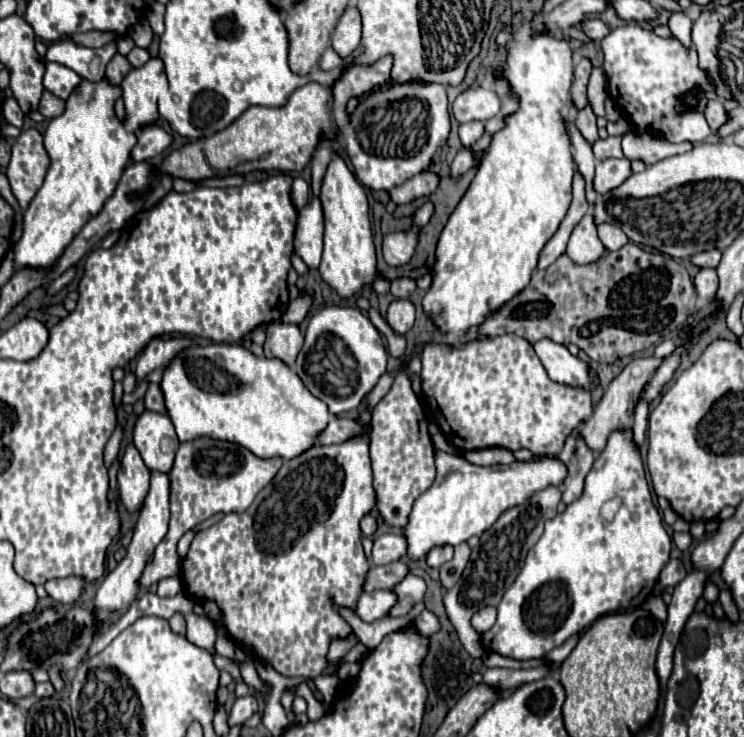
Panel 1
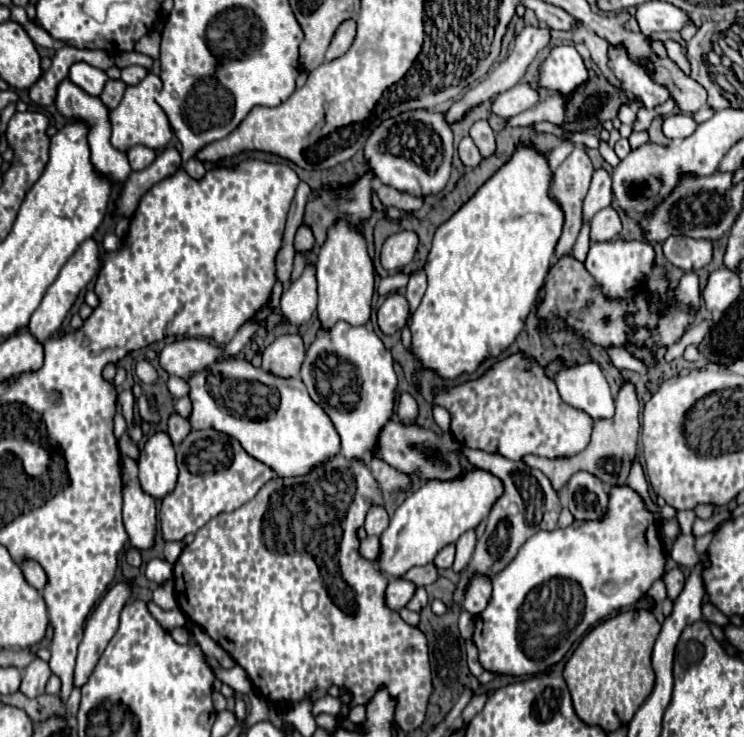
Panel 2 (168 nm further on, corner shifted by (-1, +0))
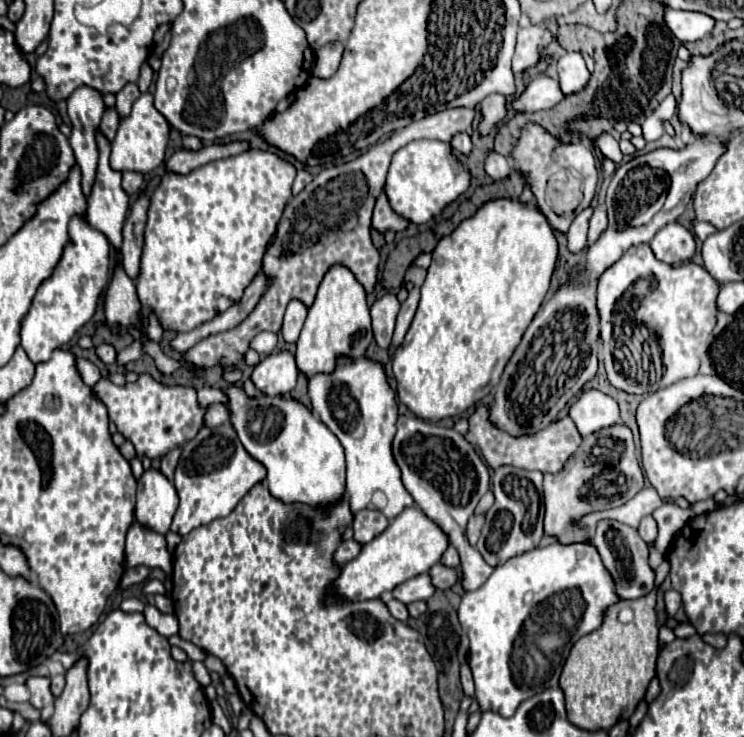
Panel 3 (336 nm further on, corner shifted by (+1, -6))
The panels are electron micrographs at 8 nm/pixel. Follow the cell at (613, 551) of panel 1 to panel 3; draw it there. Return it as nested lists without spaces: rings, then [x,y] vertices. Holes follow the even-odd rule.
[[[556,541],[548,547],[536,547],[510,557],[506,563],[498,565],[480,589],[462,595],[458,609],[460,625],[470,639],[468,663],[474,673],[480,709],[510,717],[516,707],[534,693],[558,687],[564,661],[574,641],[596,631],[604,621],[606,609],[618,601],[620,597],[614,593],[614,579],[606,573],[606,567],[598,557],[598,549],[590,541],[570,545]]]

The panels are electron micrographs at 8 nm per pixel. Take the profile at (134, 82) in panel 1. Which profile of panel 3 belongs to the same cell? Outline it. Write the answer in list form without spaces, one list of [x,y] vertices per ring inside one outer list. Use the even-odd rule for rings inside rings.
[[[142,93],[134,101],[130,115],[120,121],[118,133],[116,133],[114,141],[112,141],[112,155],[110,155],[112,169],[118,169],[118,171],[132,169],[132,171],[140,171],[140,173],[150,173],[158,165],[162,165],[164,153],[166,153],[166,145],[168,145],[170,125],[154,109],[154,103],[152,101],[154,101],[152,93]]]

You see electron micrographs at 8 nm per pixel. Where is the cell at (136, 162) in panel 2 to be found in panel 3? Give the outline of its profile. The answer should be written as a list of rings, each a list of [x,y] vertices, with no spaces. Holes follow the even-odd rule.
[[[122,173],[122,187],[124,187],[124,191],[128,195],[138,193],[140,187],[142,187],[142,183],[144,183],[142,173]]]

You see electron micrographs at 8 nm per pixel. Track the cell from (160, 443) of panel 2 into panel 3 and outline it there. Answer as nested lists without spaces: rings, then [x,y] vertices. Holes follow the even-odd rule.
[[[146,469],[138,481],[136,519],[142,525],[166,535],[176,509],[178,495],[174,483],[160,469]]]

